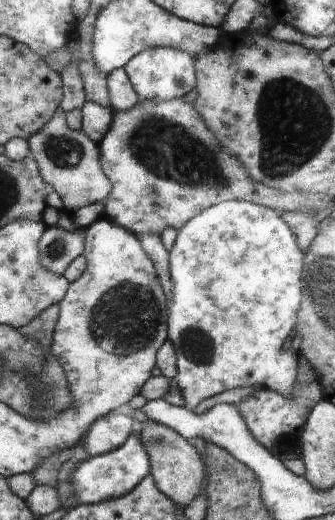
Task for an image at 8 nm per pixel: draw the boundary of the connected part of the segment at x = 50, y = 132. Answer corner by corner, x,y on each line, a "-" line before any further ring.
58,108
52,120
39,133
28,139
32,157
39,163
40,174
50,187
60,194
65,211
72,213
87,205
105,202
112,192
112,182
103,171
100,147
82,130
74,131
67,123
66,112

